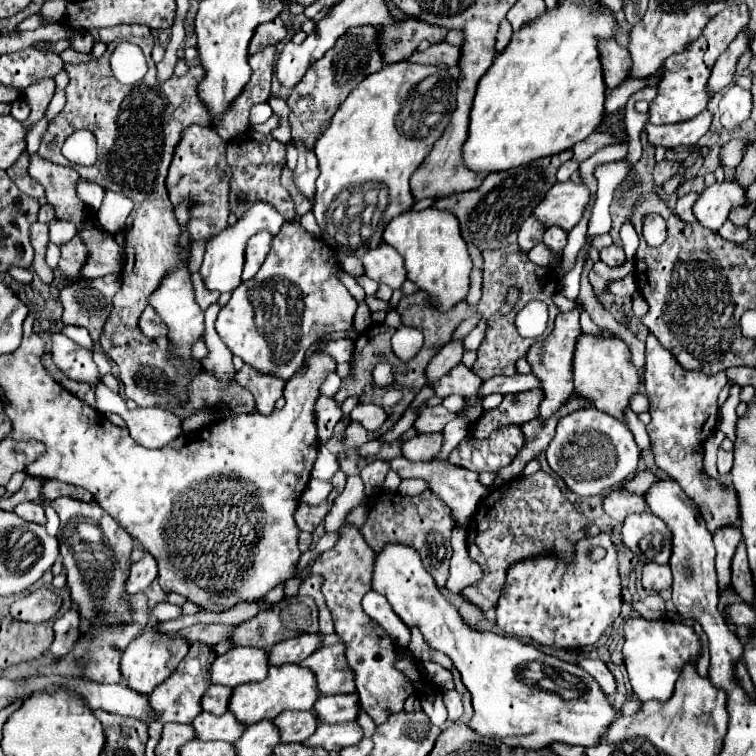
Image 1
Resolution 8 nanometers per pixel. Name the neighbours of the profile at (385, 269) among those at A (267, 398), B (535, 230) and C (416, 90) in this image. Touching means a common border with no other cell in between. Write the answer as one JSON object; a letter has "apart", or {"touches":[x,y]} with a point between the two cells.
{"A":"apart","B":"apart","C":{"touches":[370,248]}}

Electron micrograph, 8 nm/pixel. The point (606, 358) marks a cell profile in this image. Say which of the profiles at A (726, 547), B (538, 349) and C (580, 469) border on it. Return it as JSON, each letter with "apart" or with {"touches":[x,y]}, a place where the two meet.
{"A":"apart","B":{"touches":[572,364]},"C":{"touches":[608,413]}}

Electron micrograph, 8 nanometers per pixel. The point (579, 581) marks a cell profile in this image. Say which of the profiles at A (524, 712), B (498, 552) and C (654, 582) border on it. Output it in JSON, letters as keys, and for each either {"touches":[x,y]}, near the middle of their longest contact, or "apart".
{"A":{"touches":[512,636]},"B":{"touches":[540,555]},"C":"apart"}

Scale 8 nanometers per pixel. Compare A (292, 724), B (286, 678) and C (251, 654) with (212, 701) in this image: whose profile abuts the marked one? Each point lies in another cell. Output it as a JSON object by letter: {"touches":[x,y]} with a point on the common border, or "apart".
{"A":"apart","B":{"touches":[228,700]},"C":{"touches":[222,685]}}

